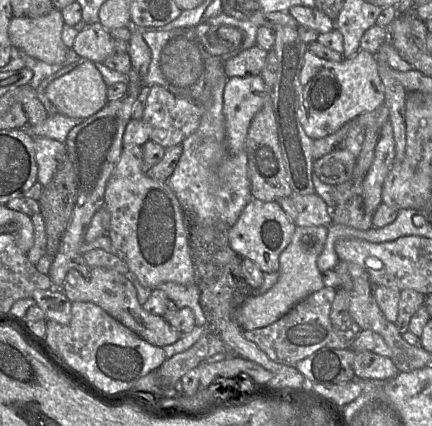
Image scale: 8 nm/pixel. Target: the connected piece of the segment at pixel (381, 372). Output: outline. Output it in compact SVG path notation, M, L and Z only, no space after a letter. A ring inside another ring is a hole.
M370 351L355 352L353 370L355 379L381 381L390 380L399 373L390 357L380 356Z

